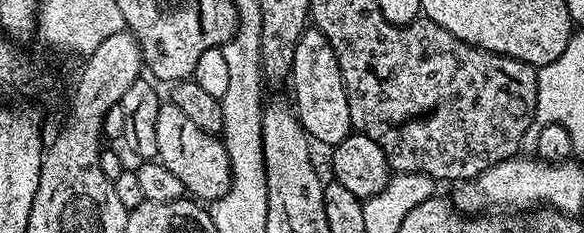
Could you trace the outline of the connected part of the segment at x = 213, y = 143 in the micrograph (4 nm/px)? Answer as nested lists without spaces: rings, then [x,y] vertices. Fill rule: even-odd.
[[[162,103],[159,119],[155,119],[155,143],[159,161],[179,179],[186,194],[201,203],[218,201],[225,194],[231,183],[231,163],[218,134],[203,131],[203,127],[191,123],[191,119],[172,103]]]

